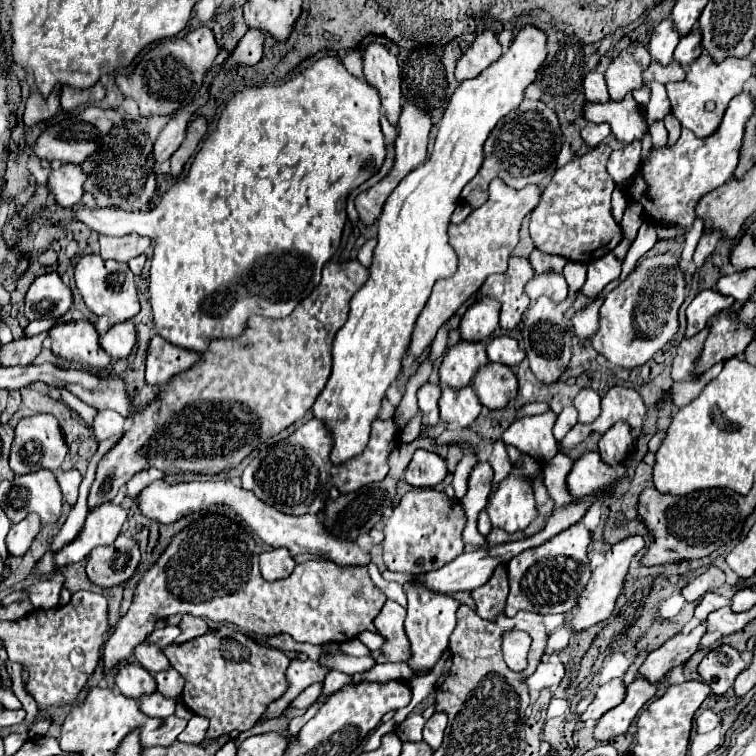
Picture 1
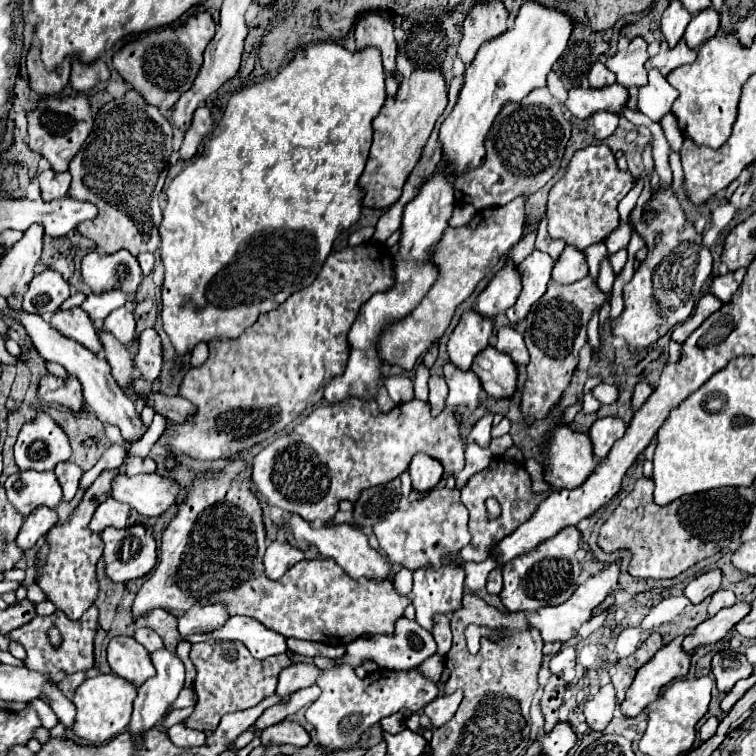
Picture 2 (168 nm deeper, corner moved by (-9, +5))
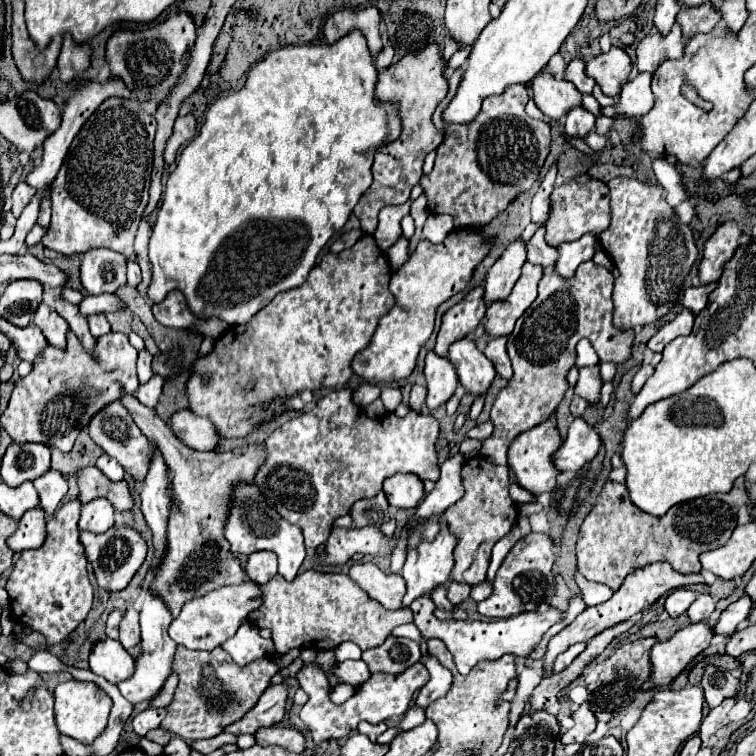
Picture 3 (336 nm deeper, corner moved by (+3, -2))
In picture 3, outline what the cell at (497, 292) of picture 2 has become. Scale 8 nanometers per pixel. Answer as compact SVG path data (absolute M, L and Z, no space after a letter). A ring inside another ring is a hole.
M522 238L508 244L508 248L502 252L502 256L494 262L494 266L488 270L484 280L484 298L488 304L506 298L516 280L520 278L522 264L526 262L526 242Z

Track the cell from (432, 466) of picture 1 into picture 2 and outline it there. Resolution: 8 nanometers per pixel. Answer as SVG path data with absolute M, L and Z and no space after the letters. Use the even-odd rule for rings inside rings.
M416 453L410 461L410 477L412 477L412 487L418 491L430 491L442 481L444 467L436 463L434 457L428 457L424 453Z

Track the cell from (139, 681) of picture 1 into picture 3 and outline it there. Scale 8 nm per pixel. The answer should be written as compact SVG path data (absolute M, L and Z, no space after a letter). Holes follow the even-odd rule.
M104 638L94 644L88 656L90 670L98 676L104 676L110 684L118 684L132 676L134 672L134 658L130 652L118 642Z

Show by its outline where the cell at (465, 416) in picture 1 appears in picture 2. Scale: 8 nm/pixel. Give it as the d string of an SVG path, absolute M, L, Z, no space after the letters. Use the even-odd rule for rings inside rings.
M452 363L444 365L444 377L448 383L448 399L446 405L448 407L458 407L464 405L470 411L476 411L478 403L480 403L480 393L482 393L482 385L480 379L476 377L476 373L472 371L462 371L458 367L454 367Z

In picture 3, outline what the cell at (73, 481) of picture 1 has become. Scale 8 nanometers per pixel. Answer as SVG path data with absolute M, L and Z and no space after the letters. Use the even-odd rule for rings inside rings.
M46 472L44 476L36 478L34 480L34 488L38 492L38 498L40 498L40 508L52 516L56 512L56 508L60 506L64 494L68 492L68 484L64 480L64 476L60 472Z

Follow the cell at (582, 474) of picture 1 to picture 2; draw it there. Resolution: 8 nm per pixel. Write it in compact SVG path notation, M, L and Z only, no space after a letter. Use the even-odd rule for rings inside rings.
M564 393L560 399L560 411L558 411L558 427L552 433L552 439L548 443L546 455L544 455L544 471L546 471L546 481L556 487L556 489L576 489L578 485L582 485L588 479L588 473L592 473L592 469L596 469L596 457L592 455L592 441L588 435L584 433L574 433L568 425L564 425L564 421L560 419L562 411L572 405L576 401L574 395Z

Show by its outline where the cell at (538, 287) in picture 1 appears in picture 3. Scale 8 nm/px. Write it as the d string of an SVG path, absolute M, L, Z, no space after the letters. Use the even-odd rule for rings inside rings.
M588 232L584 234L580 240L576 242L564 242L558 246L560 258L556 262L556 270L562 278L572 278L572 274L576 272L576 268L586 262L592 260L594 256L594 244L596 244L596 234Z

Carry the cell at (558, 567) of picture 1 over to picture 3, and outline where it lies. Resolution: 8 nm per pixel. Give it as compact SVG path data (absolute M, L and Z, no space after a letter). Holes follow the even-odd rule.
M526 534L514 548L506 554L494 578L494 592L484 602L478 602L478 612L490 618L508 618L526 610L536 610L540 604L548 602L554 594L554 552L552 540L546 534Z

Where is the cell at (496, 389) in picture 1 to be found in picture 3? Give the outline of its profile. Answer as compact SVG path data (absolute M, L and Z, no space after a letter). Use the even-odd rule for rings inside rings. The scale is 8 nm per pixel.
M464 336L452 342L448 348L448 360L454 364L458 380L466 392L474 396L486 394L496 376L496 370L494 364L484 356L484 352L476 348L472 338Z

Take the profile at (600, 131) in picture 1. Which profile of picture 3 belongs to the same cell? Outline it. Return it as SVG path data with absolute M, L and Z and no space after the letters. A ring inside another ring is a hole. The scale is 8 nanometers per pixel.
M576 106L576 108L568 110L564 130L566 130L568 136L582 138L582 136L586 136L594 128L594 120L596 120L596 116L592 112L584 110L582 106Z

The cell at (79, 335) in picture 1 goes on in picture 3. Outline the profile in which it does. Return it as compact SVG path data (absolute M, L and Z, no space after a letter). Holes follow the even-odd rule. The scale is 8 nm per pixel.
M44 302L40 304L40 308L34 312L34 318L32 318L34 326L38 326L46 338L46 342L50 346L56 346L56 348L64 348L66 344L66 332L68 332L68 322L56 314L52 308L48 308Z

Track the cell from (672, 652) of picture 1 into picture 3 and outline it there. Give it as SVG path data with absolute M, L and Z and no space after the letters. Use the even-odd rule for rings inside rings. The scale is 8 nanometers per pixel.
M744 594L740 600L736 600L734 604L730 604L730 606L722 612L722 616L720 616L720 620L718 620L714 632L716 632L716 634L726 634L726 636L730 636L732 632L736 632L738 624L748 618L752 606L754 606L754 600Z

